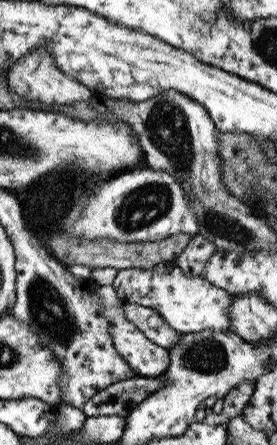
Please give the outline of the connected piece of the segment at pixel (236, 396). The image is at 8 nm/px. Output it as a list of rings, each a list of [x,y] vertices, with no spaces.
[[[250,380],[240,382],[238,388],[232,388],[226,396],[224,396],[224,406],[220,414],[209,414],[203,416],[203,420],[209,425],[221,425],[228,423],[236,416],[241,416],[244,406],[250,404],[250,398],[254,394],[256,384]]]

